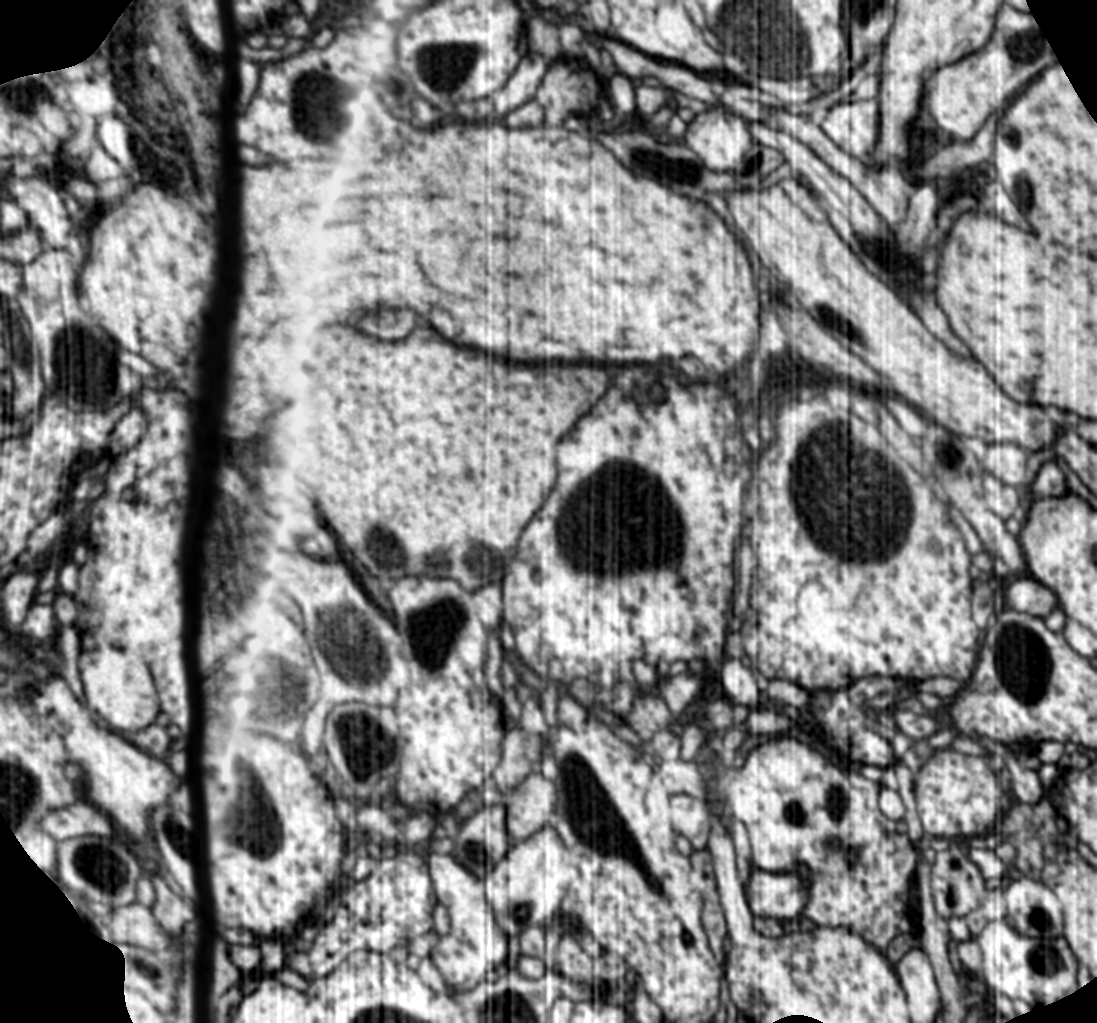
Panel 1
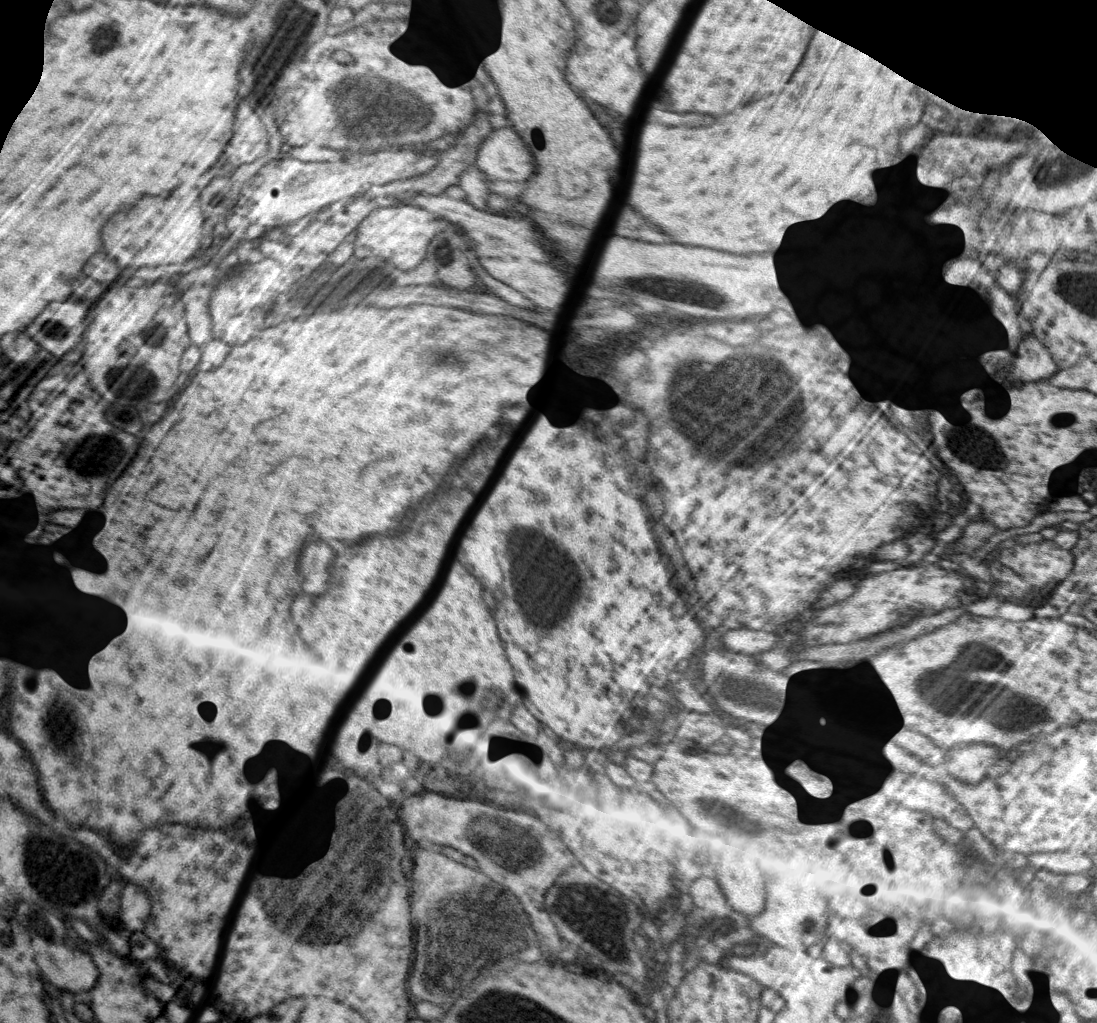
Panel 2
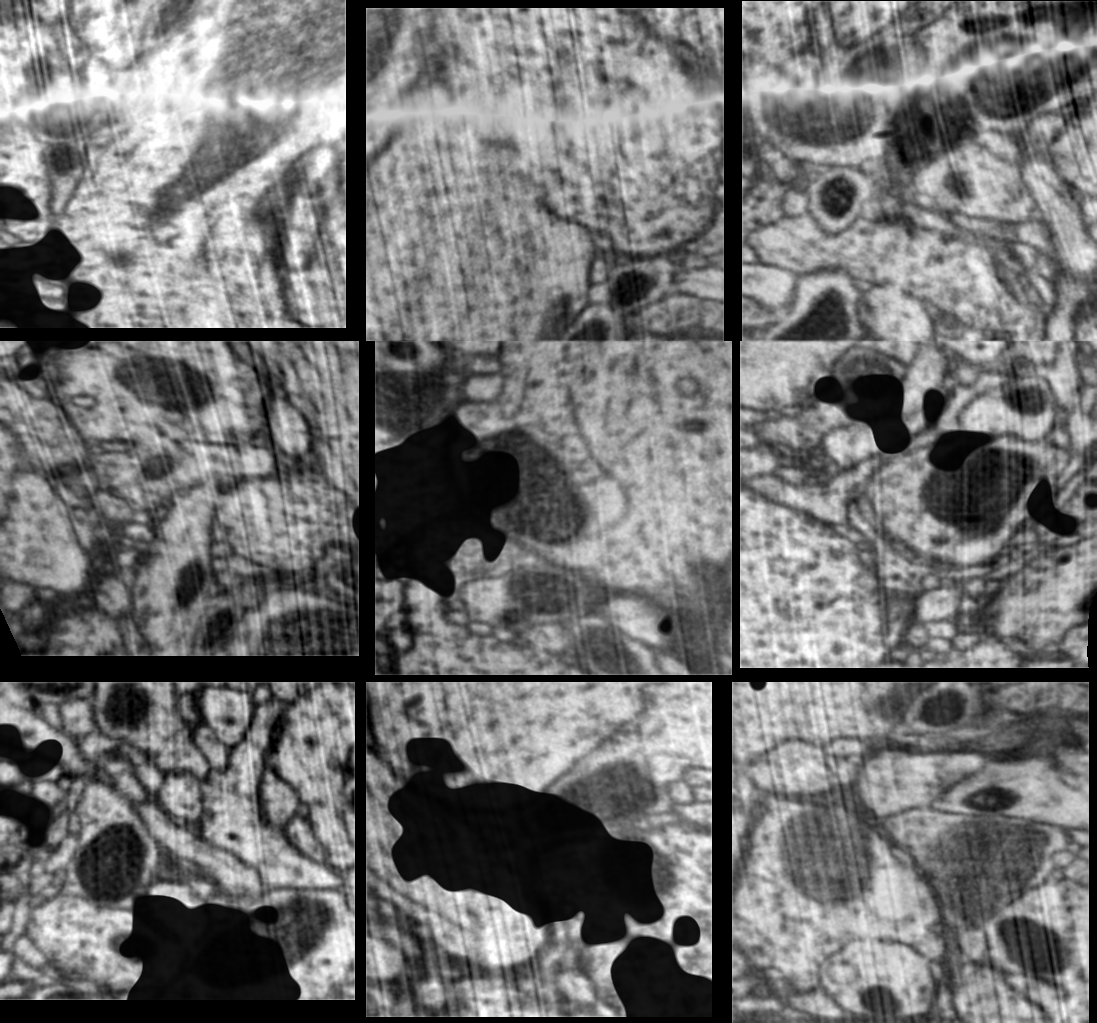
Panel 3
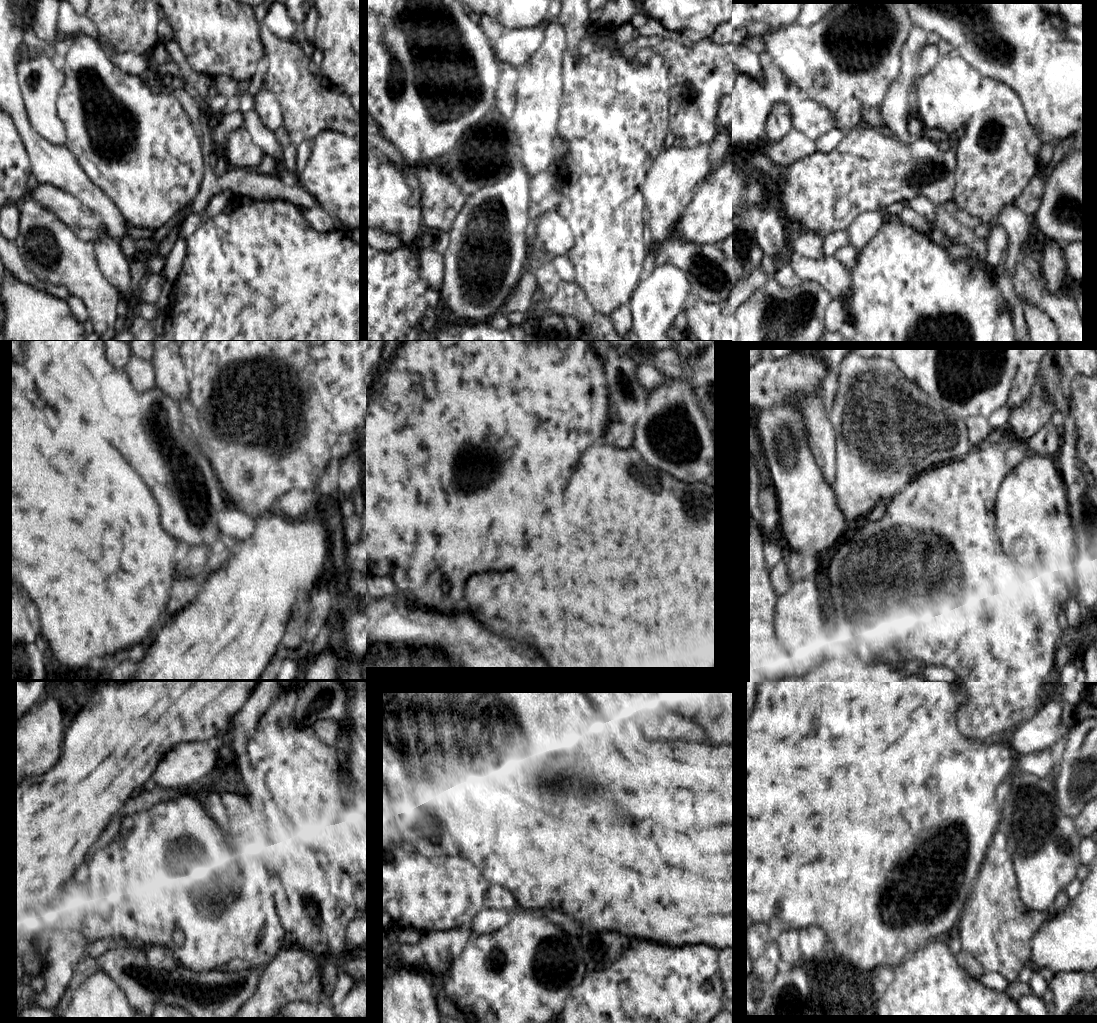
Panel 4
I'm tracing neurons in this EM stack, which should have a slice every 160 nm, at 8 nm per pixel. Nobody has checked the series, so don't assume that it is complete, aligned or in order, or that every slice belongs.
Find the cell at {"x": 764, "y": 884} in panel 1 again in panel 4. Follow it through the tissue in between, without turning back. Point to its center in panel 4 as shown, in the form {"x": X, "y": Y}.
{"x": 515, "y": 46}

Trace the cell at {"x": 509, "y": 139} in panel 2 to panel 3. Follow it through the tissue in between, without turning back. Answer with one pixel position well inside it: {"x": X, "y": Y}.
{"x": 290, "y": 429}

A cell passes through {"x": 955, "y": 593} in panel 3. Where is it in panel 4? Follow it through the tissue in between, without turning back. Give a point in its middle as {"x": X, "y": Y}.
{"x": 240, "y": 148}

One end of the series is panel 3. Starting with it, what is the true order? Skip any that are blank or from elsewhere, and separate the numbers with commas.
3, 4, 2, 1

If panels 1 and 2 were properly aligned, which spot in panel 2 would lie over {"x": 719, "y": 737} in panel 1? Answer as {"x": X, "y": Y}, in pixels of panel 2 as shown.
{"x": 780, "y": 688}

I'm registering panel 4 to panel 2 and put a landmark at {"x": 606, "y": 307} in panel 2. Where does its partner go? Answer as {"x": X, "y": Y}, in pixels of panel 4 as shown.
{"x": 256, "y": 558}

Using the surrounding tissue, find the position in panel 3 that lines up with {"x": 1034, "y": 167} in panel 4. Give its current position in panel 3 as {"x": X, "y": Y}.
{"x": 98, "y": 984}

